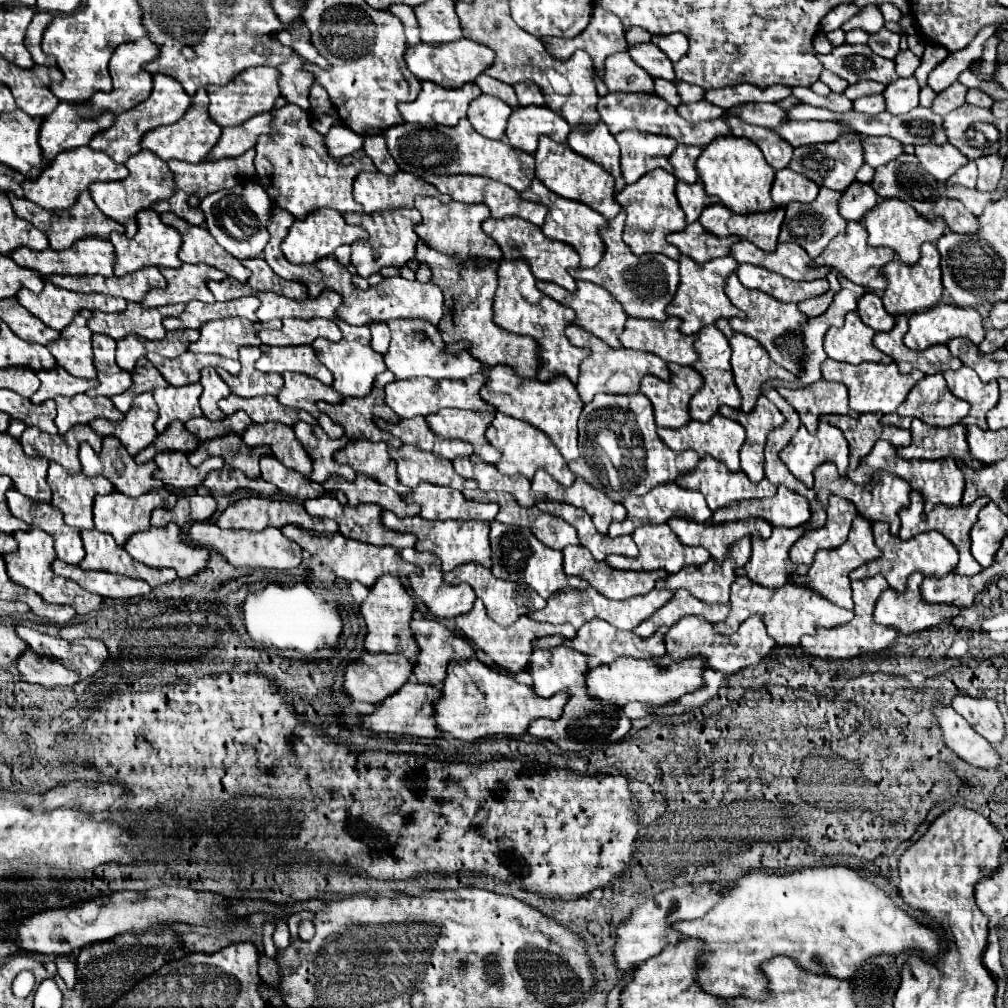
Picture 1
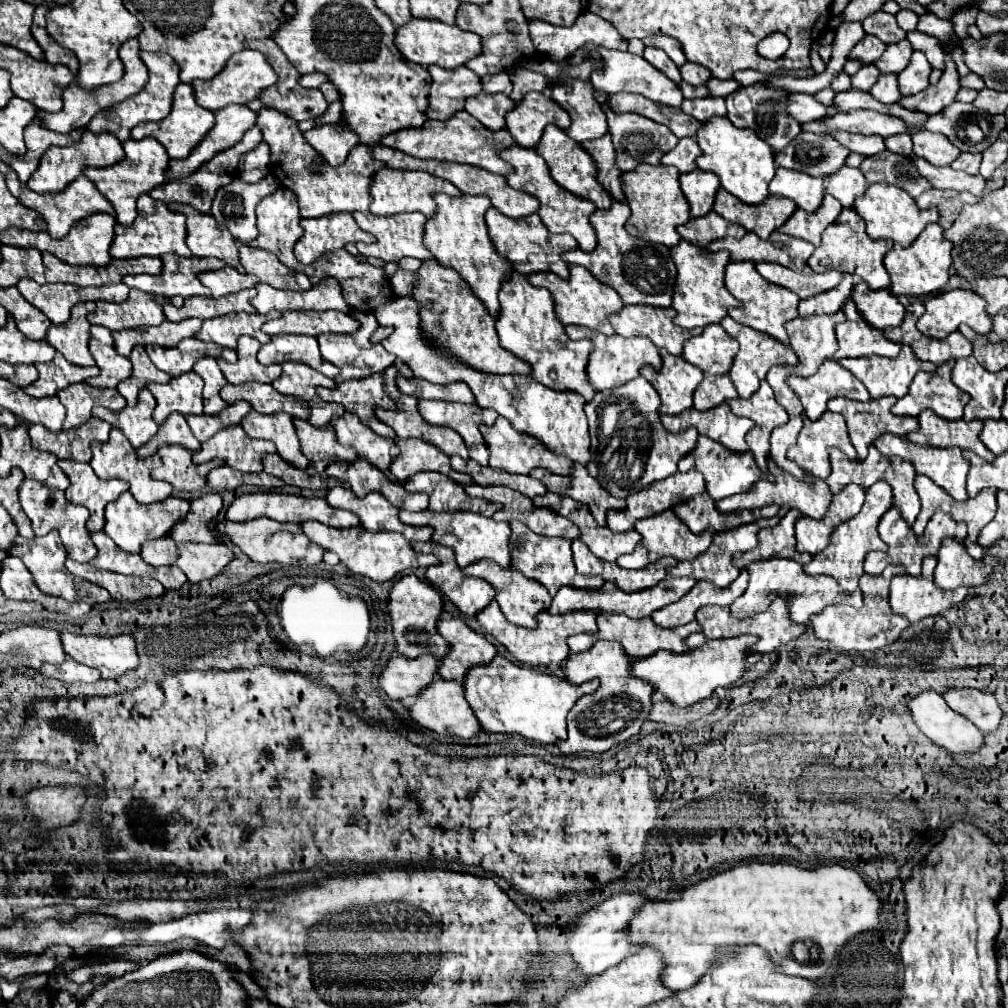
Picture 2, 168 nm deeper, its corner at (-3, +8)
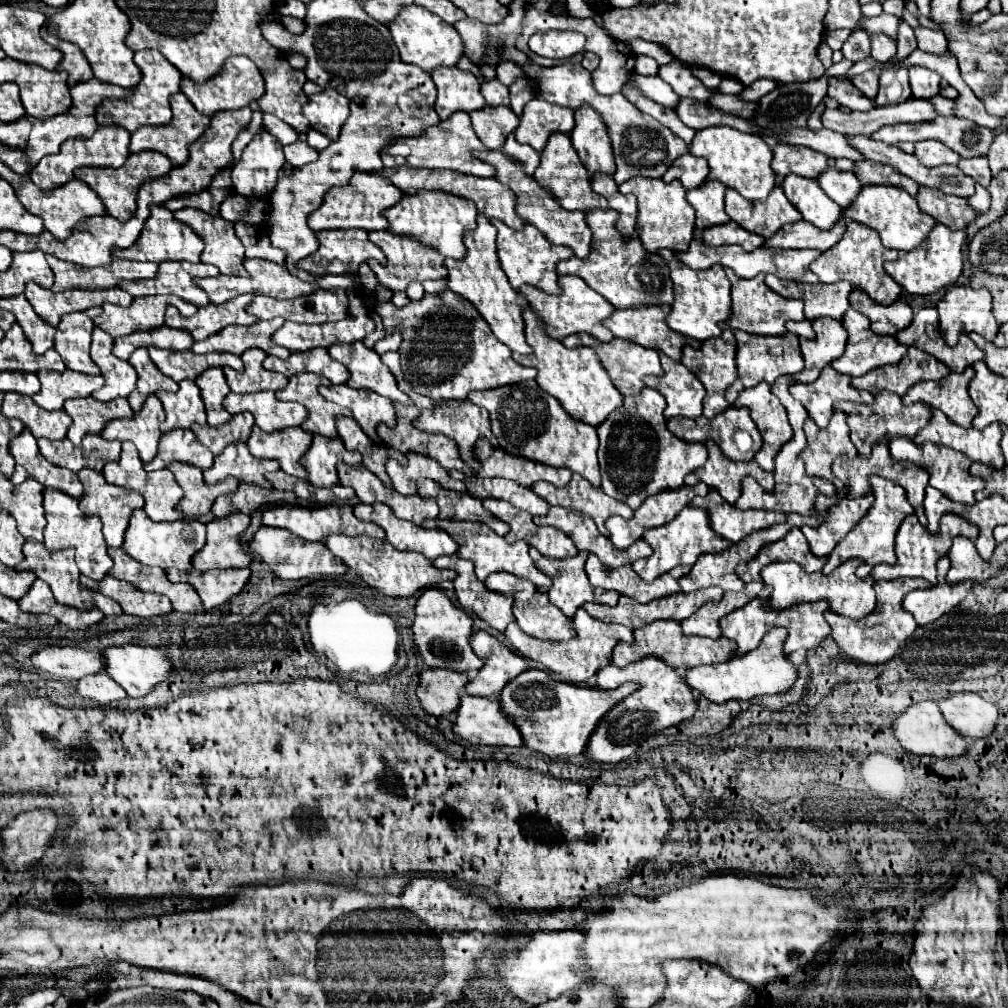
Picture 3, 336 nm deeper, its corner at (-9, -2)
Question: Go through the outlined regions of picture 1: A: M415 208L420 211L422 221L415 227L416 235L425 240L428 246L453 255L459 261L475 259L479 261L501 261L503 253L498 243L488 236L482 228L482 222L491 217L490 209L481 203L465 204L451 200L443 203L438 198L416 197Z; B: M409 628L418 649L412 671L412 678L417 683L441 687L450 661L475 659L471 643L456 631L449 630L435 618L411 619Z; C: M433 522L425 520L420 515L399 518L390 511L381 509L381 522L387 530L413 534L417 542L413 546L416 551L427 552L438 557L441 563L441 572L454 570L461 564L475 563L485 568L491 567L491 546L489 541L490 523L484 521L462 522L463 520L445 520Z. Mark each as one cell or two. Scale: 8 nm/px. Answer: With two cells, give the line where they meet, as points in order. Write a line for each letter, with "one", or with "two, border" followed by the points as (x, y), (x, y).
A: one
B: one
C: one

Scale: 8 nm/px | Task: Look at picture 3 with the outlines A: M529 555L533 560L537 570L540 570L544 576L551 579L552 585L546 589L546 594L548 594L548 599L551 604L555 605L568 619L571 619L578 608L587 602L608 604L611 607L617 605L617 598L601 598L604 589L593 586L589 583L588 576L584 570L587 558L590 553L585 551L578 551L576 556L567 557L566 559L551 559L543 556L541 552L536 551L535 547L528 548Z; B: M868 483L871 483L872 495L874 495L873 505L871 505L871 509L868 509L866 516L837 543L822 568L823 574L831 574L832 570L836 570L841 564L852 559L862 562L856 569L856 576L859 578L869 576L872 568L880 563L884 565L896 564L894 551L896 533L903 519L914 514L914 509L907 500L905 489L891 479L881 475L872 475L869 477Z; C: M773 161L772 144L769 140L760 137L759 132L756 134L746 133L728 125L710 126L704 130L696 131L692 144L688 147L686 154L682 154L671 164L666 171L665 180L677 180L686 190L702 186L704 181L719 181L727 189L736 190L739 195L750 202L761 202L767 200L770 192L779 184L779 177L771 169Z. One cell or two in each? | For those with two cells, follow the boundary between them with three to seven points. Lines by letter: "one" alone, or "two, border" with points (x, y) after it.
A: one
B: one
C: two, border (687, 151), (702, 156), (706, 160), (708, 178)

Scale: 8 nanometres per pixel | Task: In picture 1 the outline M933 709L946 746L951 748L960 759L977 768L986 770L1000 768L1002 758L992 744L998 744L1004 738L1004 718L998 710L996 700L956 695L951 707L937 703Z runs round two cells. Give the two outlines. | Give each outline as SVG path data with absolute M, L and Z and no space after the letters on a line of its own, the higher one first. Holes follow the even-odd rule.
M959 695L952 700L954 708L975 732L986 738L990 744L998 744L1004 738L1004 718L998 710L996 700Z
M937 703L934 715L940 725L943 740L960 759L974 767L998 770L1002 764L996 748L973 730L972 726L954 708Z

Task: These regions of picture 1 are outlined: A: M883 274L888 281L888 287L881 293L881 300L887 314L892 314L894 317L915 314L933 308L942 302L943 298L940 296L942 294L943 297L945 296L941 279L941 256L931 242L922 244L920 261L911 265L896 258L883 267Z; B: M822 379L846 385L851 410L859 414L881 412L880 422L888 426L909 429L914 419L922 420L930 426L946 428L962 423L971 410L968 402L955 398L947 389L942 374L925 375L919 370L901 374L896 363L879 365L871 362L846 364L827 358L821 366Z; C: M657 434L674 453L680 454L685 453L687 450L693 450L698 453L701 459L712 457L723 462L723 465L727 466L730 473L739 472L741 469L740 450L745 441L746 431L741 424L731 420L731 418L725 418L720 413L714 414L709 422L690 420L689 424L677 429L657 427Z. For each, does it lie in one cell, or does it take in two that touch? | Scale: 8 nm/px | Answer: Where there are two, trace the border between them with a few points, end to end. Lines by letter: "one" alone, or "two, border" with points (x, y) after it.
A: one
B: two, border (924, 374), (897, 407), (890, 413), (883, 415)
C: one

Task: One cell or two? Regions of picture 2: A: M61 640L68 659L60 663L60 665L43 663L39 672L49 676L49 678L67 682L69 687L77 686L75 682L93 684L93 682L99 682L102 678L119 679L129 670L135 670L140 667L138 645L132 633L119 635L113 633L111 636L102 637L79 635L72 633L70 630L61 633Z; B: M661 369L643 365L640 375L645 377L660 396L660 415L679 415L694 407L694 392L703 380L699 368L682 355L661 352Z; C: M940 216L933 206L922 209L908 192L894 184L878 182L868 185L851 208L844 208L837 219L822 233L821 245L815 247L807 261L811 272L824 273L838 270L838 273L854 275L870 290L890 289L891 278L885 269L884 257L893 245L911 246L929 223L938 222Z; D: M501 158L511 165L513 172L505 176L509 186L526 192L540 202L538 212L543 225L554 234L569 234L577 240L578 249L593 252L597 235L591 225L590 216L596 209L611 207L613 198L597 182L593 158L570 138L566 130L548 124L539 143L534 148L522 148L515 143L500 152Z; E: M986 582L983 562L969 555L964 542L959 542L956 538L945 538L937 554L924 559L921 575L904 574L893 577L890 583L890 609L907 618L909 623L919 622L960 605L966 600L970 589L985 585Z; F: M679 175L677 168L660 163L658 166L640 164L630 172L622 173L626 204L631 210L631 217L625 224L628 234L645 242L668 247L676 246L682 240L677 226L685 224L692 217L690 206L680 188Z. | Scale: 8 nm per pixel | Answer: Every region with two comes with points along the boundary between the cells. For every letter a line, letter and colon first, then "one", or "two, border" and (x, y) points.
A: two, border (68, 658), (71, 657), (76, 661), (95, 668), (102, 677)
B: one
C: two, border (852, 207), (865, 222), (865, 231), (871, 237), (874, 239), (888, 239), (894, 243)
D: two, border (536, 149), (544, 159), (550, 175), (562, 187), (585, 200), (589, 200), (596, 208)
E: two, border (936, 554), (937, 562), (933, 570), (934, 582), (943, 589), (963, 586), (968, 590)
F: one

